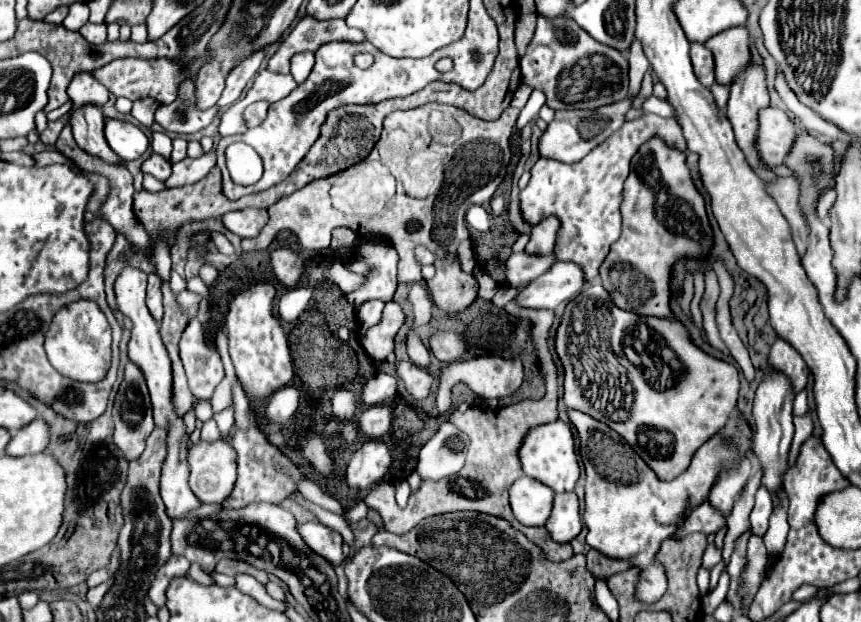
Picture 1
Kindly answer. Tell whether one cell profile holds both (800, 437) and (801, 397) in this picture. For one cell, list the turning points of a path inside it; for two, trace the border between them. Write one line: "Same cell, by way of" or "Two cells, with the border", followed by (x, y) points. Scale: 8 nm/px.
Two cells, with the border (794, 417), (804, 416), (810, 410)

